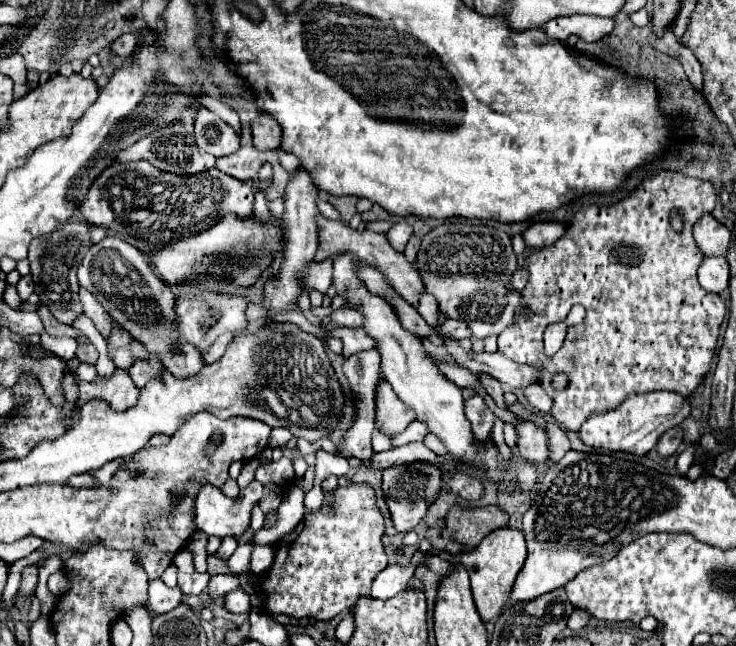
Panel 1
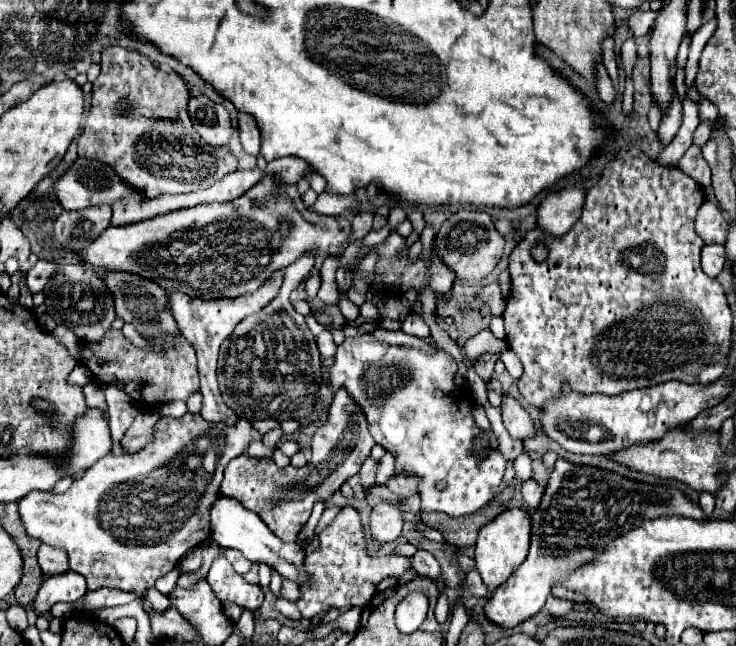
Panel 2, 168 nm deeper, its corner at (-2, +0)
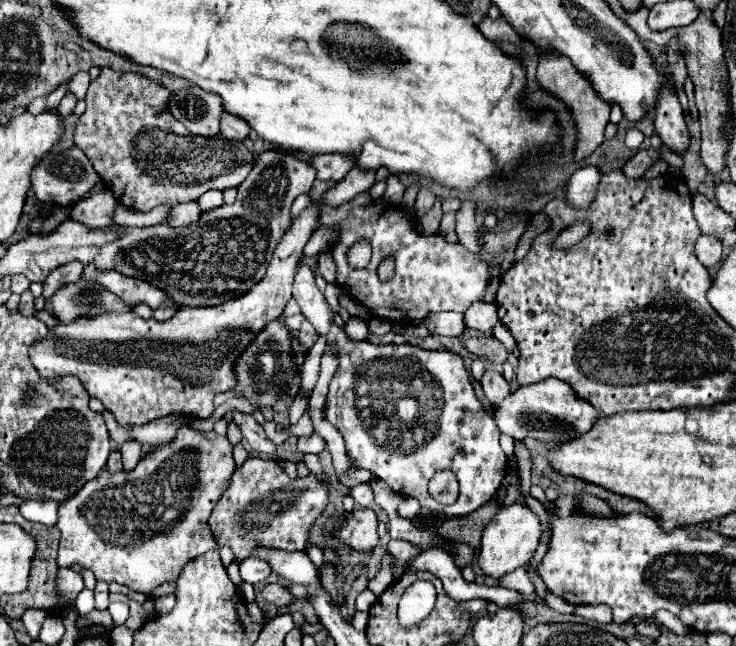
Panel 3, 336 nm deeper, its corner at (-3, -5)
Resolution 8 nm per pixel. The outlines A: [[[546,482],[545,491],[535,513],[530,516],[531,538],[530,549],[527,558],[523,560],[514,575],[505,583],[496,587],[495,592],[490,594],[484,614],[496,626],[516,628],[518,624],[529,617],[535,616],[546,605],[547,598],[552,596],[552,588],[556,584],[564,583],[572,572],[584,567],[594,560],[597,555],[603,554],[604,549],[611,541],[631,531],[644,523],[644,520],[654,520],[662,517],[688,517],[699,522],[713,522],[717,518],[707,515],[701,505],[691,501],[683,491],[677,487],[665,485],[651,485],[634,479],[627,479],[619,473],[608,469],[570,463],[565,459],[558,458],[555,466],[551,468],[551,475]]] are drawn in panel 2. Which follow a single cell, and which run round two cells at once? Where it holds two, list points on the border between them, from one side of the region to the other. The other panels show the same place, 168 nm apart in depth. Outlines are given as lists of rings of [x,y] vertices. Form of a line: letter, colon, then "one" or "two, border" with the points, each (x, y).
A: one

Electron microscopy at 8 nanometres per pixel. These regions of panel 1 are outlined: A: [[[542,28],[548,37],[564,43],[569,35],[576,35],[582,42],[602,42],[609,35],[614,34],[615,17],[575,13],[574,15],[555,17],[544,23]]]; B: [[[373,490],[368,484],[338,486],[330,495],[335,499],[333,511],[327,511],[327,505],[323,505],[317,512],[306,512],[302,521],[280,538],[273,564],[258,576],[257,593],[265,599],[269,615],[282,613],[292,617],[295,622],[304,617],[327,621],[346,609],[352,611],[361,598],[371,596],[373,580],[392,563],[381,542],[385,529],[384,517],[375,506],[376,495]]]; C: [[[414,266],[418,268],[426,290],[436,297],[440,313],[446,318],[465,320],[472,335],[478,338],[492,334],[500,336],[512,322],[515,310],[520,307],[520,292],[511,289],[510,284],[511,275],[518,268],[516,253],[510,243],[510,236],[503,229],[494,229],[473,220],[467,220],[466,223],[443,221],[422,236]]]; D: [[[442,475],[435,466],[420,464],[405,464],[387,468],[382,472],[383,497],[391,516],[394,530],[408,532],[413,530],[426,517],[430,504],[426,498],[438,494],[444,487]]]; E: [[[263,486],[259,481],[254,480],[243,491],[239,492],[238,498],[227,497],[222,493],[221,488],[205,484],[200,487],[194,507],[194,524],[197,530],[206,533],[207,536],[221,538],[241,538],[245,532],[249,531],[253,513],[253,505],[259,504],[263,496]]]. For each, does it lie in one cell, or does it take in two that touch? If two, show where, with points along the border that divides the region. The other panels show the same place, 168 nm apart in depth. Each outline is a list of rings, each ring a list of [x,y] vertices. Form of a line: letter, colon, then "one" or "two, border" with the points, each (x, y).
A: one
B: one
C: one
D: one
E: one

